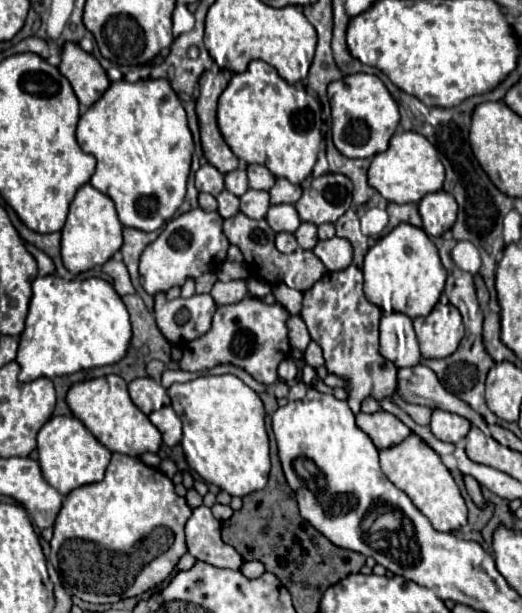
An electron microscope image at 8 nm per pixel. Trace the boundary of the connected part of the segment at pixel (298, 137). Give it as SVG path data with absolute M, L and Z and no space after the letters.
M258 59L252 61L244 73L236 73L230 79L228 87L224 89L218 101L218 127L238 159L246 163L266 165L270 173L274 173L274 177L284 177L290 183L302 183L312 173L312 167L316 163L316 153L322 141L320 113L322 113L320 101L314 95L310 95L302 83L293 85L286 83L272 65Z

